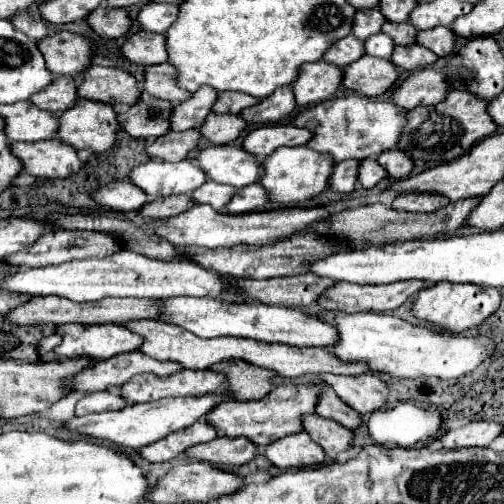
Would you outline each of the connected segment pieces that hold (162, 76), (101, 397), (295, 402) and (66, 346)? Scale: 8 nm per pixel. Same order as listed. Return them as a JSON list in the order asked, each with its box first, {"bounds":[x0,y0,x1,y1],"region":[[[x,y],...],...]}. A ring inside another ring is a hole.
[{"bounds":[143,62,191,104],"region":[[[169,62],[147,68],[143,90],[149,96],[169,100],[173,104],[179,104],[191,96],[191,92],[177,88],[177,68],[173,68],[173,64],[169,64]]]},{"bounds":[75,392,127,416],"region":[[[95,392],[87,394],[81,398],[75,406],[75,416],[85,416],[93,412],[107,412],[107,410],[121,410],[125,408],[127,402],[119,394],[109,394],[109,392]]]},{"bounds":[207,384,319,448],"region":[[[281,384],[273,388],[265,398],[253,400],[253,402],[239,402],[239,400],[225,400],[209,412],[207,424],[213,424],[213,428],[221,430],[229,438],[247,438],[255,446],[265,448],[267,444],[275,442],[283,436],[297,434],[303,430],[301,426],[301,416],[303,414],[313,414],[315,404],[317,404],[319,388],[317,386],[293,386],[293,384]]]},{"bounds":[55,324,141,360],"region":[[[61,324],[55,332],[63,336],[63,344],[57,348],[61,358],[89,356],[93,360],[107,360],[109,356],[133,352],[141,346],[141,336],[119,324]]]}]

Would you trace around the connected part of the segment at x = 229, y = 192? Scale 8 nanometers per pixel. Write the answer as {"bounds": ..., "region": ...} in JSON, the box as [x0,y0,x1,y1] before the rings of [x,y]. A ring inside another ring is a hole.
{"bounds":[191,180,237,210],"region":[[[209,180],[201,188],[197,188],[191,196],[197,204],[211,204],[213,208],[223,210],[235,192],[237,192],[237,188],[233,188],[233,186],[225,186],[225,184],[217,184],[217,182]]]}

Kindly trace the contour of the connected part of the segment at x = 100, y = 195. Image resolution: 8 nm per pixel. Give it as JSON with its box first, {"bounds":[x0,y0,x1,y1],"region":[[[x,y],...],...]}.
{"bounds":[93,180,149,212],"region":[[[129,180],[109,182],[107,186],[99,188],[93,198],[99,206],[119,212],[139,212],[139,208],[149,202],[149,196],[141,192],[141,188],[135,188],[135,184],[131,184]]]}

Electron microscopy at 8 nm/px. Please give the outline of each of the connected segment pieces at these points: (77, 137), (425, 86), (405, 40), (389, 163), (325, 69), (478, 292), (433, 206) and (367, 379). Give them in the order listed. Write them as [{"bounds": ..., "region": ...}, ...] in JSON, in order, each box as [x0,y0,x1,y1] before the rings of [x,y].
[{"bounds":[57,100,119,152],"region":[[[79,100],[59,116],[59,122],[57,138],[79,150],[107,152],[115,146],[119,122],[111,104]]]},{"bounds":[393,68,449,110],"region":[[[423,68],[411,72],[393,92],[393,102],[399,108],[413,110],[417,106],[433,106],[441,100],[445,100],[449,90],[447,78],[433,70],[433,68]]]},{"bounds":[383,22,417,44],"region":[[[385,22],[383,24],[383,32],[393,36],[393,40],[397,44],[413,44],[413,42],[417,42],[417,32],[415,32],[415,28],[411,28],[409,22],[403,22],[403,24]]]},{"bounds":[377,148,413,180],"region":[[[397,148],[381,152],[381,156],[377,160],[389,172],[389,178],[395,178],[395,180],[407,178],[411,174],[411,170],[413,170],[411,154],[403,152],[403,150],[397,150]]]},{"bounds":[293,62,343,108],"region":[[[311,62],[299,68],[299,78],[293,84],[293,92],[299,108],[307,108],[319,102],[329,100],[339,88],[343,80],[343,68],[333,66],[329,62]]]},{"bounds":[411,282,501,334],"region":[[[439,282],[431,288],[425,288],[417,294],[417,300],[411,306],[411,314],[417,320],[429,322],[443,332],[461,334],[467,328],[481,326],[497,308],[501,302],[501,294],[497,288],[485,288],[475,284],[451,284],[451,282]]]},{"bounds":[393,194,449,212],"region":[[[401,194],[393,200],[393,208],[405,212],[433,212],[445,208],[447,204],[449,200],[439,194]]]},{"bounds":[321,374,389,414],"region":[[[325,374],[321,378],[335,390],[335,394],[345,404],[349,404],[359,414],[371,414],[373,410],[383,408],[389,396],[387,384],[375,374],[363,374],[363,376]]]}]

